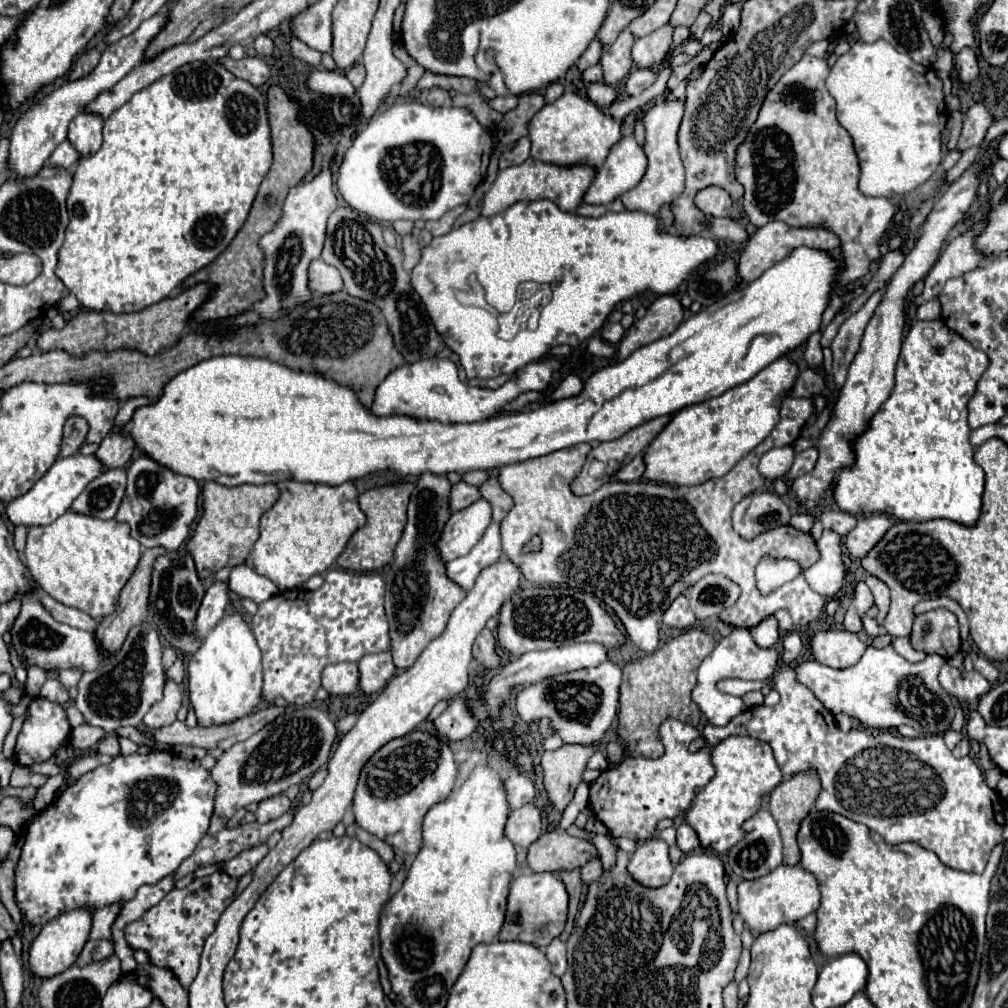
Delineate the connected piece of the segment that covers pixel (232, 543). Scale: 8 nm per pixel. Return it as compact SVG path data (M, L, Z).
M206 482L202 488L202 496L204 496L204 512L196 526L194 536L188 542L188 550L196 562L198 576L206 578L220 568L226 568L230 564L238 566L248 558L254 542L258 540L260 516L268 512L272 504L276 504L280 492L276 484L264 486L242 484L236 488L226 488L216 482Z

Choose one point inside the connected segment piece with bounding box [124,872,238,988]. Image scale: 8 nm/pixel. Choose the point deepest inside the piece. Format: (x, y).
(173, 932)

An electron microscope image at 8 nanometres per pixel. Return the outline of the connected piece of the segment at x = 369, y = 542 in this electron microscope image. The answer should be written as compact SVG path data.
M412 484L382 486L382 488L368 490L358 498L360 508L366 514L366 524L350 538L346 550L338 558L338 566L354 572L372 572L392 562L394 546L398 544L402 530L406 526L406 506L408 506L412 488L414 488Z

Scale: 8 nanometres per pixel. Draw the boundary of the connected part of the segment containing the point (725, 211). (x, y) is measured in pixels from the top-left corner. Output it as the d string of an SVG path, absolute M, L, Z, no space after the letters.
M708 186L696 194L696 206L710 216L730 216L732 212L732 198L726 190Z

